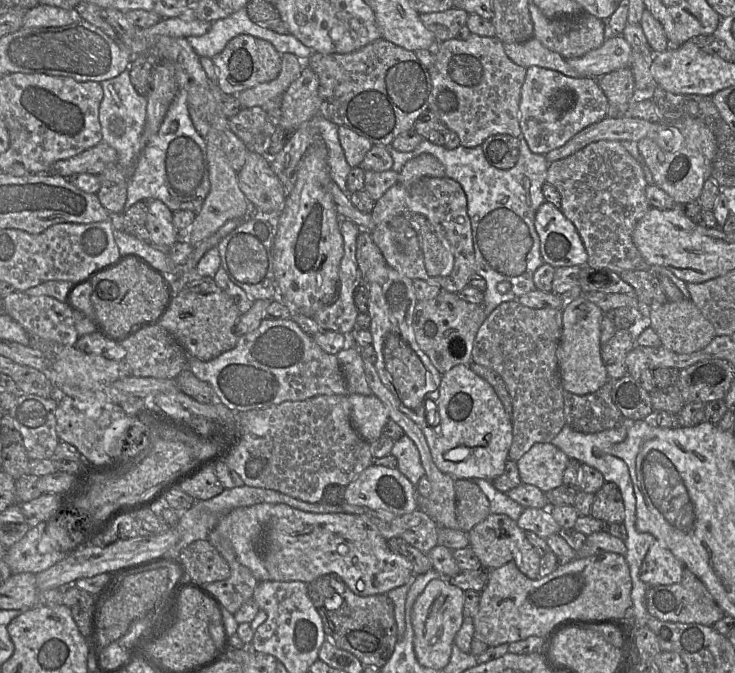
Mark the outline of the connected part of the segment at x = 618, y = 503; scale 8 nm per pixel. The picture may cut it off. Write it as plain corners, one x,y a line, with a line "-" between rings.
605,482
594,494
591,516
608,524
624,523
624,501
621,491
615,483

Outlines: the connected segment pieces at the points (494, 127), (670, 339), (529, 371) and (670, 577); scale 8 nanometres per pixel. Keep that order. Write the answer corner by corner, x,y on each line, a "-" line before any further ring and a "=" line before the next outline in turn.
471,33
465,40
453,38
440,42
435,61
428,70
432,81
429,109
459,136
460,145
468,148
481,146
488,137
497,134
509,134
520,139
519,105
526,68
507,56
500,39
=
668,301
650,311
650,327
657,333
661,345
677,354
691,354
705,348
716,336
713,325
702,315
691,301
=
509,301
487,316
475,337
472,361
498,373
512,400
510,460
518,461
534,444
551,443
566,425
564,389
557,361
562,324
562,310
534,309
=
655,540
641,564
640,579
648,586
670,585
682,580
683,570
683,563

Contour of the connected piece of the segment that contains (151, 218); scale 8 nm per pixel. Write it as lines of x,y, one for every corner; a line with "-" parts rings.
143,200
148,201
148,215
147,215
147,229
150,234
151,244
155,246
168,247
171,248
181,237
173,224
173,212
160,200

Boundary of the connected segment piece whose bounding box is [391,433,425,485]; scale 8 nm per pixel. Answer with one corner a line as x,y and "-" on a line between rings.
404,433
395,441
391,455
397,459
397,469
413,484
416,485
425,475
419,451
414,442

